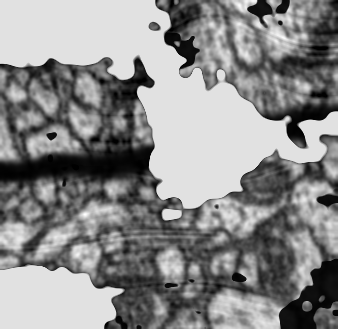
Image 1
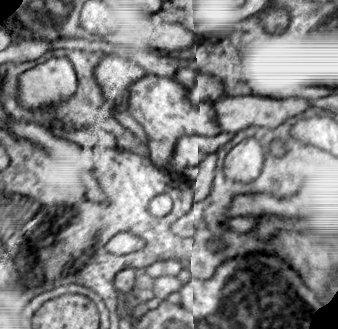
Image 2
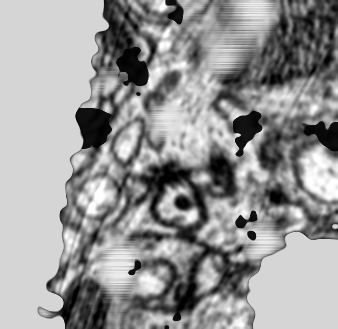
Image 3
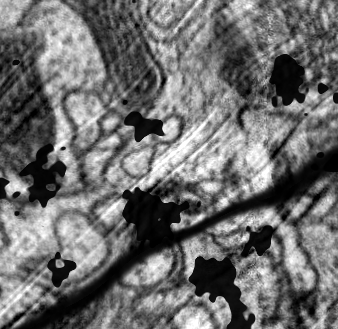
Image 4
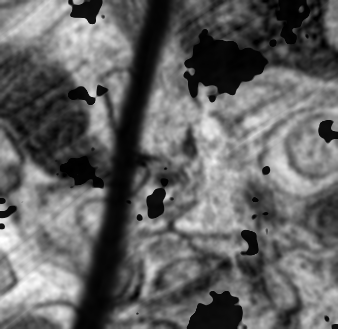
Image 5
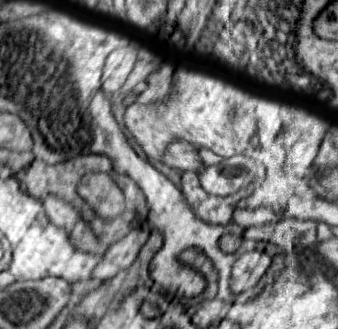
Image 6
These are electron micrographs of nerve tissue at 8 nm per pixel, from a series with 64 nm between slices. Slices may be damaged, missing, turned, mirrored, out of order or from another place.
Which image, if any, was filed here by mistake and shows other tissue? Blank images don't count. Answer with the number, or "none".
1

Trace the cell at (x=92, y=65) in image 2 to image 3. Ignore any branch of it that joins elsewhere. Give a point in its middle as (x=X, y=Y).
(x=319, y=209)

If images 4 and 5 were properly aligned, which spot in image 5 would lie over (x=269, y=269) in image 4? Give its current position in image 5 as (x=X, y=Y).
(x=250, y=286)

